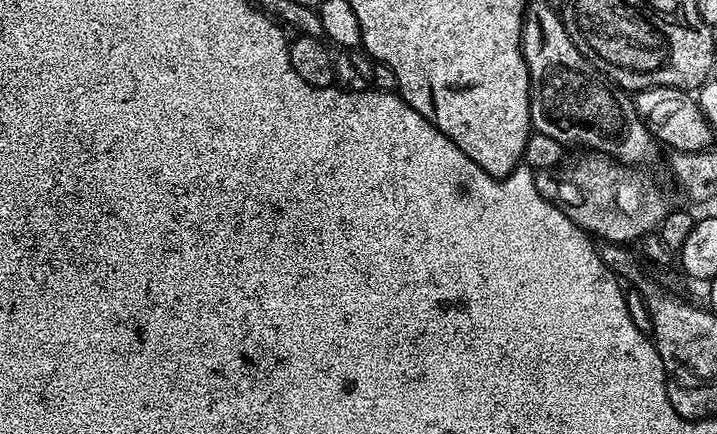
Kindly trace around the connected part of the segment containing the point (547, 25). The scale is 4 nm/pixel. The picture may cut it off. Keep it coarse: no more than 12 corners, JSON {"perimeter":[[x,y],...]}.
{"perimeter":[[527,5],[533,129],[644,166],[633,97],[580,53],[559,11]]}

